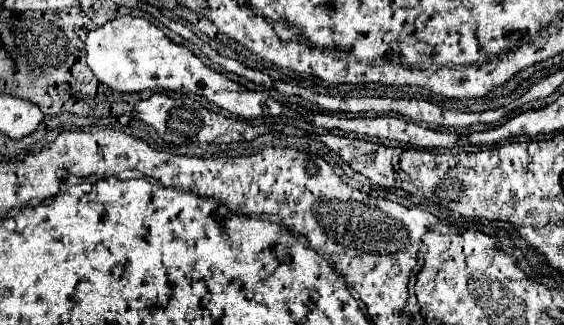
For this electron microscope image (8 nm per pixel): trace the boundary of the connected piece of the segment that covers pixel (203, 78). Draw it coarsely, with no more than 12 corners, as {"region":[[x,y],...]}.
{"region":[[147,19],[87,35],[105,87],[195,93],[229,113],[283,114],[265,93],[211,71]]}

